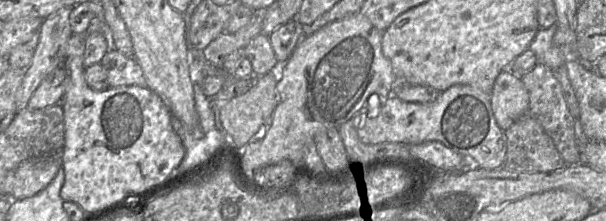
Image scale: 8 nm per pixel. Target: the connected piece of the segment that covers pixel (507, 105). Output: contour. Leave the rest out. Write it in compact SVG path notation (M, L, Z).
M509 69L496 77L490 100L496 122L503 131L528 113L529 93L520 76Z

